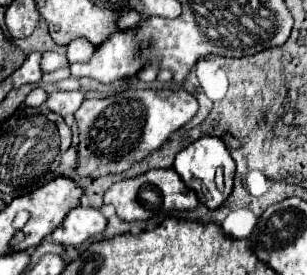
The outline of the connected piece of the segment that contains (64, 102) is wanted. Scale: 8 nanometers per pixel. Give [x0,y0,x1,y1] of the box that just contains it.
[47,91,85,117]

